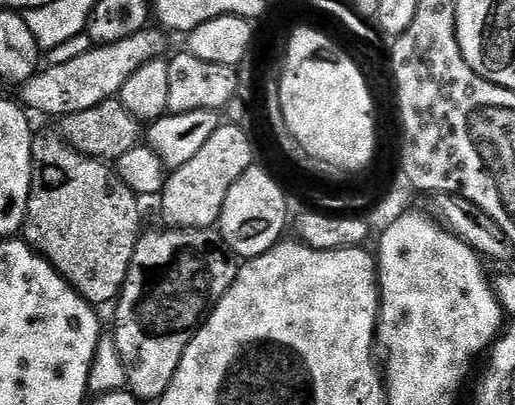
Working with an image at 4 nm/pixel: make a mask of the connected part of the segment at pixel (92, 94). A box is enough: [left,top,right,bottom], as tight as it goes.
[21,26,168,118]

